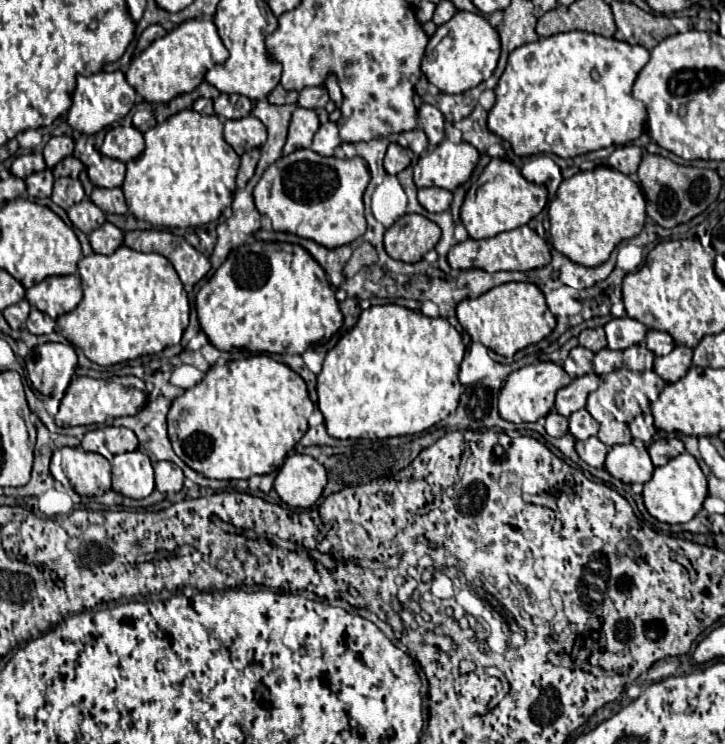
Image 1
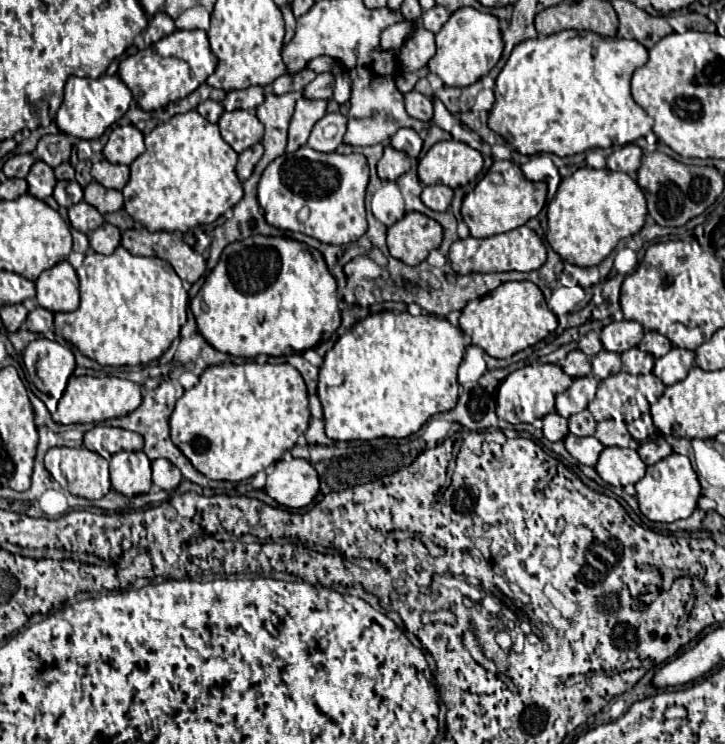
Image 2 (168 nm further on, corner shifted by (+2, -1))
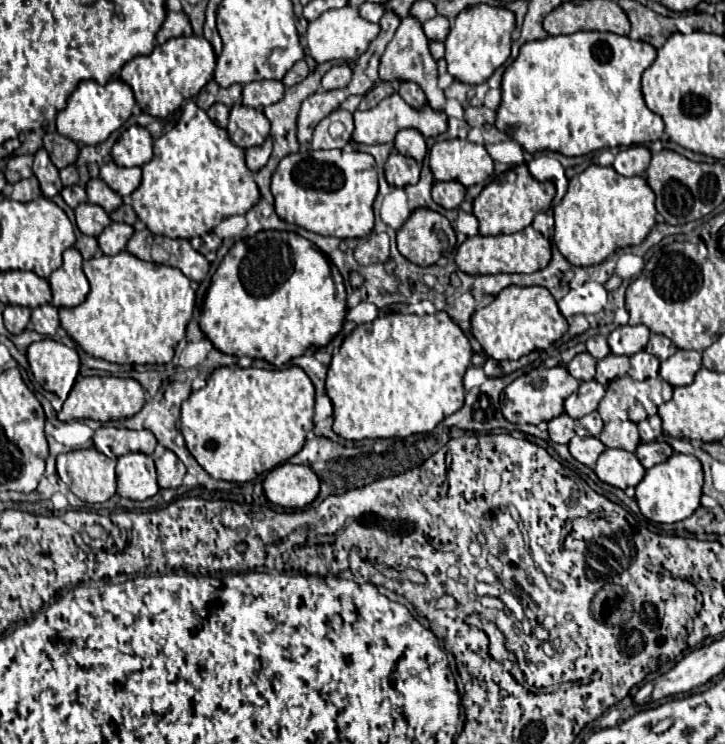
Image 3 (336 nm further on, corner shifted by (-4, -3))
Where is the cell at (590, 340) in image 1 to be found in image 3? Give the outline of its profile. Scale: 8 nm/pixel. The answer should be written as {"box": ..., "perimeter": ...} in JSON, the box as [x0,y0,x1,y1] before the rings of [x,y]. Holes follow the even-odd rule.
{"box":[587,336,611,360],"perimeter":[[[593,336],[587,340],[587,352],[595,358],[595,360],[601,360],[605,358],[607,354],[611,354],[609,350],[609,344],[607,344],[607,338],[605,336]]]}

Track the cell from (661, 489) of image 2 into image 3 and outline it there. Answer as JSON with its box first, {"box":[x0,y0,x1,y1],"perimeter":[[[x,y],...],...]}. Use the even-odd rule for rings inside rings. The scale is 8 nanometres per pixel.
{"box":[635,454,703,522],"perimeter":[[[673,454],[669,460],[655,464],[647,470],[645,478],[635,486],[635,500],[639,504],[639,510],[645,518],[653,522],[681,522],[689,518],[699,508],[701,498],[701,486],[703,486],[703,470],[701,462],[693,454]]]}

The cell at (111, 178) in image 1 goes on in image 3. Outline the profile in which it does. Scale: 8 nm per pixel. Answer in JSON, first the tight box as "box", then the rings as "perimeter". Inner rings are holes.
{"box":[101,162,141,198],"perimeter":[[[109,162],[101,166],[101,178],[111,190],[127,198],[141,184],[141,168],[123,168],[115,162]]]}

